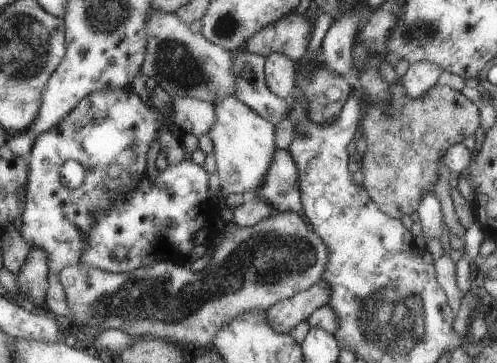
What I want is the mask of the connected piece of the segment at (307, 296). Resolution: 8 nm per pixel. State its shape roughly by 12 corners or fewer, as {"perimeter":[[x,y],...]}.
{"perimeter":[[321,279],[266,310],[278,331],[292,330],[331,297]]}

